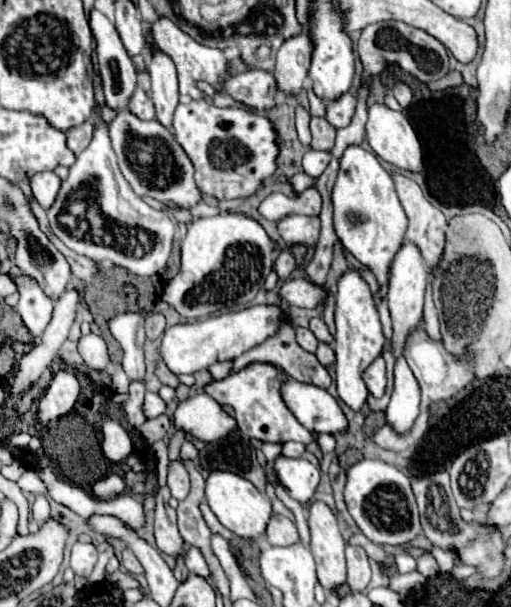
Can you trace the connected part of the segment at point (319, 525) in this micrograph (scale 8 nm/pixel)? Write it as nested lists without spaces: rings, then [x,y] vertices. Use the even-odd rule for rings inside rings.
[[[314,500],[308,508],[308,526],[312,534],[310,550],[316,560],[318,580],[324,588],[334,590],[336,586],[346,582],[346,542],[342,538],[338,518],[328,508],[328,504]]]

